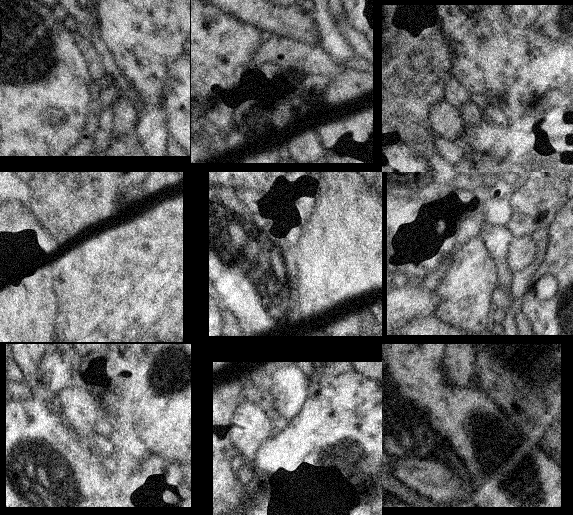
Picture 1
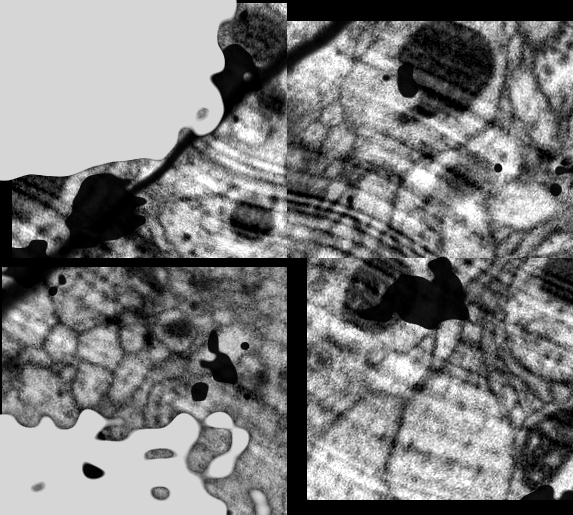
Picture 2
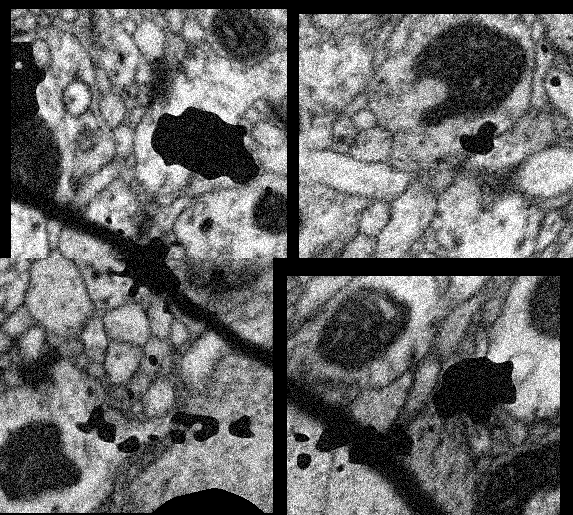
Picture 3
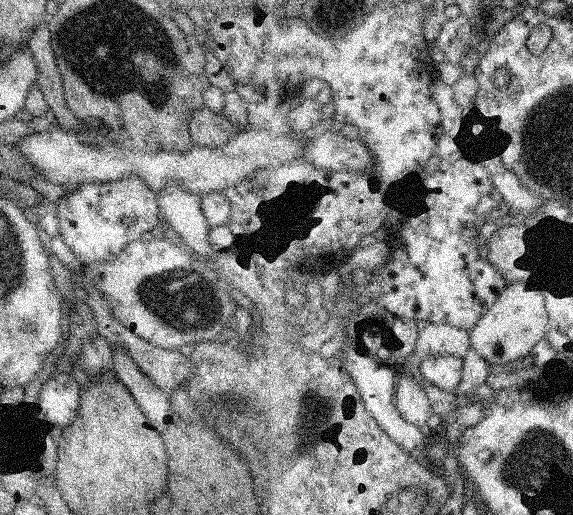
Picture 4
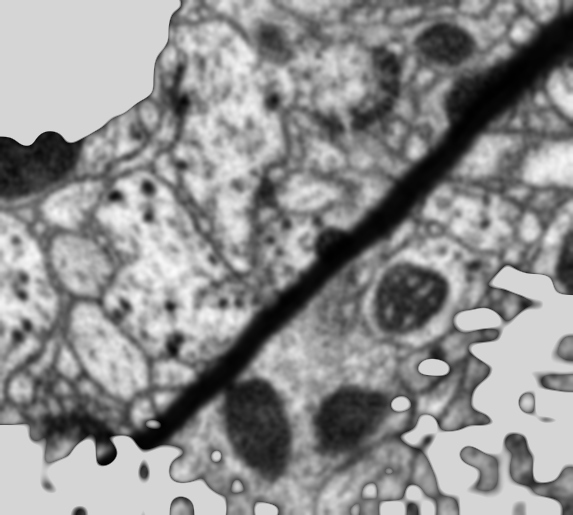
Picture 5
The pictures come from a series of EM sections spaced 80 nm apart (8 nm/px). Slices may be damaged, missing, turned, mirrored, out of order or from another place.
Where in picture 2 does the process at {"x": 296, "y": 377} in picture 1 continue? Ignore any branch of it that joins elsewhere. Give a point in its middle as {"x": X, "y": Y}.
{"x": 92, "y": 382}

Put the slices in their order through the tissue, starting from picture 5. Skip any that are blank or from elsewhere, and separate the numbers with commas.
5, 4, 3, 2, 1

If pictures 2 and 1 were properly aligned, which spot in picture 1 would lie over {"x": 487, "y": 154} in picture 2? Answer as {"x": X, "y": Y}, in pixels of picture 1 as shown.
{"x": 492, "y": 439}

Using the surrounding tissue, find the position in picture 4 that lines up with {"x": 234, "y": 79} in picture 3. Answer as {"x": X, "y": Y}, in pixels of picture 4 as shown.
{"x": 344, "y": 52}

